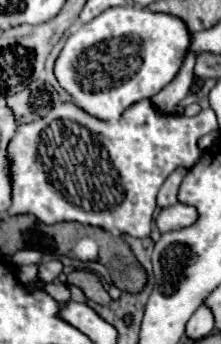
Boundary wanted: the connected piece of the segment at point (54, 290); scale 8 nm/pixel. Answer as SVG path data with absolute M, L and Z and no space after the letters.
M50 283L50 285L44 285L44 291L46 291L54 301L58 301L58 303L68 303L68 301L70 301L70 291L68 291L64 285L54 285L54 283Z

